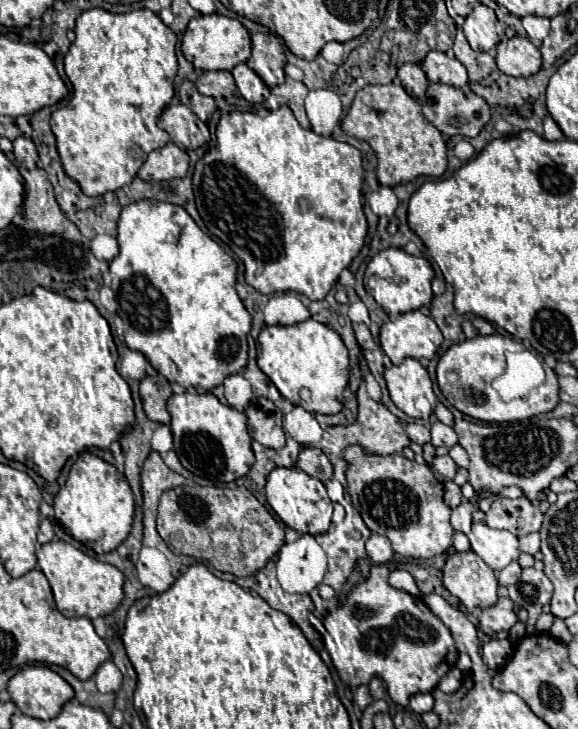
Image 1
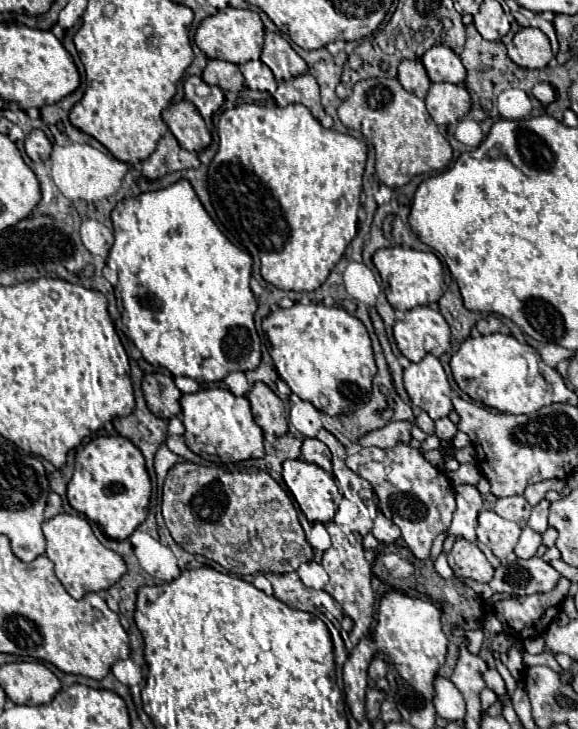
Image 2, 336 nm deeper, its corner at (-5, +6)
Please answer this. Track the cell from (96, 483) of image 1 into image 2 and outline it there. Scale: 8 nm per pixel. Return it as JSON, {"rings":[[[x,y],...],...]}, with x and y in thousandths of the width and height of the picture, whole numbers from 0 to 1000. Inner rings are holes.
{"rings":[[[185,597],[157,602],[147,613],[133,616],[130,624],[130,649],[116,668],[119,693],[144,704],[151,712],[164,715],[192,739],[220,739],[254,709],[258,704],[258,682],[261,682],[261,660],[251,641],[251,627],[244,619],[209,597]]]}

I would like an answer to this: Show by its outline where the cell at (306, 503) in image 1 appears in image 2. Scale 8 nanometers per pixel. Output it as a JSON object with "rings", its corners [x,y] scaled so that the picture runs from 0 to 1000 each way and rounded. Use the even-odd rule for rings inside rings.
{"rings":[[[507,630],[490,635],[490,657],[535,715],[566,717],[576,712],[576,674],[583,674],[583,665],[573,652],[542,635]]]}

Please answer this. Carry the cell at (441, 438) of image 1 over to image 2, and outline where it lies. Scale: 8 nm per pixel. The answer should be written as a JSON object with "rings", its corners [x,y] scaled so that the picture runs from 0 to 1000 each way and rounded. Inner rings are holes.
{"rings":[[[766,572],[766,575],[756,575],[753,578],[753,597],[763,602],[763,605],[780,605],[791,594],[791,583],[780,580],[777,572]]]}

